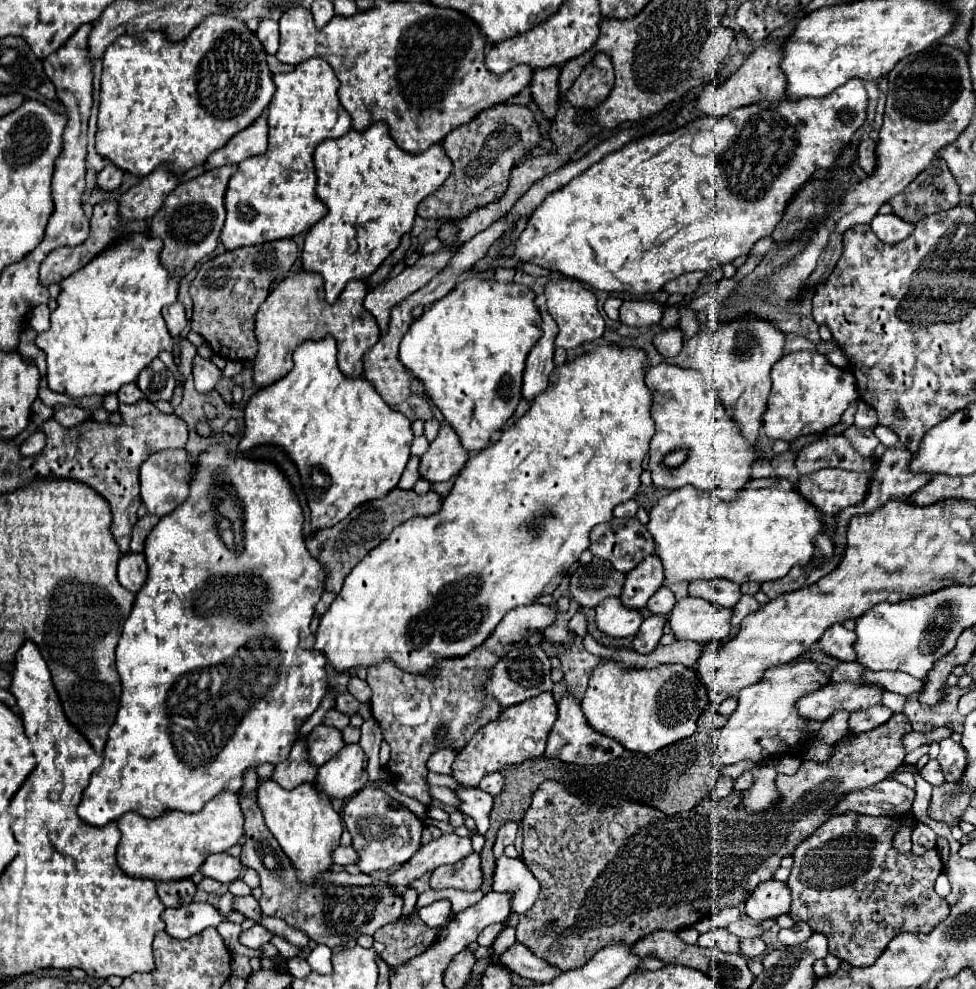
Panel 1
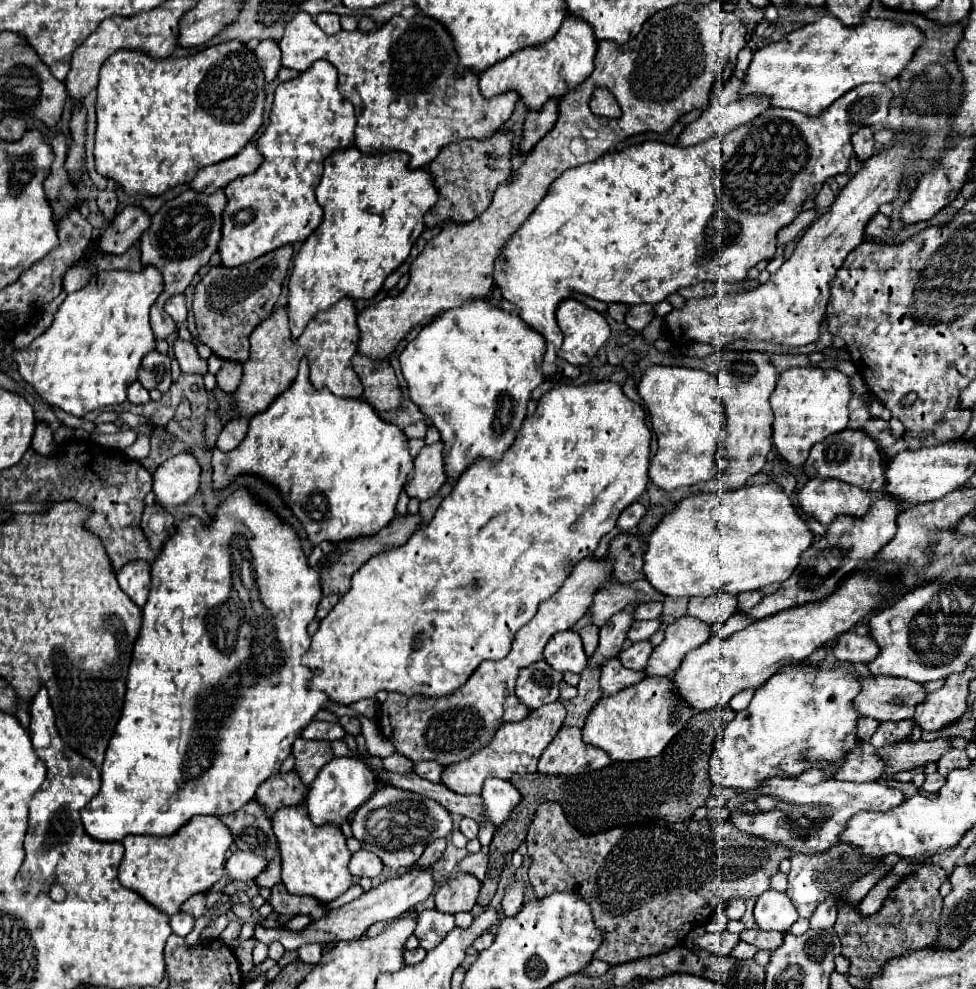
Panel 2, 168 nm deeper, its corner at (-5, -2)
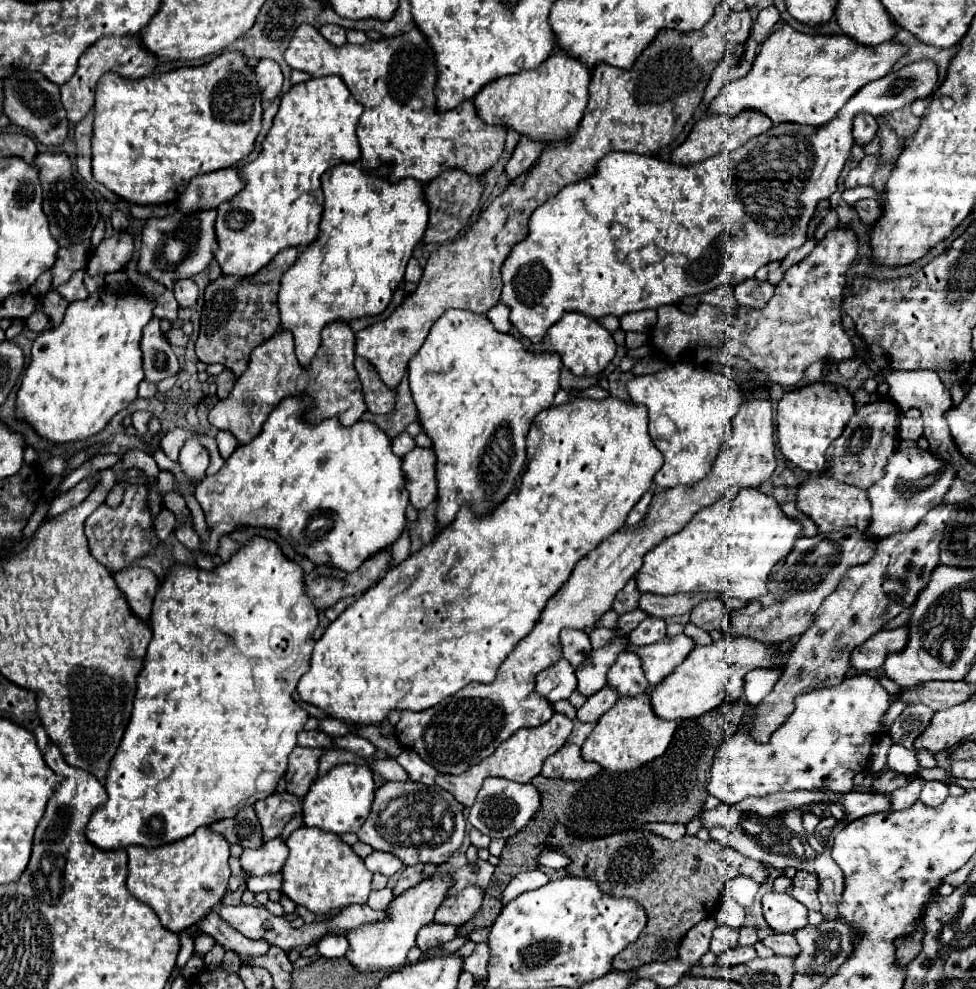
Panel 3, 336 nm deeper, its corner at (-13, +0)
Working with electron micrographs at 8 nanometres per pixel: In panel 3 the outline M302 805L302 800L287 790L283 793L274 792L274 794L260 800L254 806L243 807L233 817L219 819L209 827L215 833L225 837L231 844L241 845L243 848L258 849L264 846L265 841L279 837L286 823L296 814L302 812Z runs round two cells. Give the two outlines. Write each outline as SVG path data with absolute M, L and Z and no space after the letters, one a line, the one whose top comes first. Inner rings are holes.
M287 790L283 793L274 792L257 802L253 809L262 827L263 839L269 841L279 837L286 823L302 812L302 805L302 800Z
M253 806L243 807L236 815L219 819L210 826L212 831L225 837L231 844L258 849L264 846L263 831Z

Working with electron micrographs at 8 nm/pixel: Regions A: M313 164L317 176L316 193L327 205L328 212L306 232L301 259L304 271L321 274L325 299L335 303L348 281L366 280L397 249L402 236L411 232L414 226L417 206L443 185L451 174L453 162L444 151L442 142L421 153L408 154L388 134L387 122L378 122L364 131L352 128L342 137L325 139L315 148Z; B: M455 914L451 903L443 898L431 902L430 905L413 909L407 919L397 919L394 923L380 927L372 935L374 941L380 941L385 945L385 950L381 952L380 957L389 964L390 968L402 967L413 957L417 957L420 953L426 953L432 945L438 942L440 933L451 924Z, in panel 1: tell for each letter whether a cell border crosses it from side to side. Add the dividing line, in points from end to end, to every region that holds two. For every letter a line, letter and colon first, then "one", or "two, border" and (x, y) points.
A: one
B: two, border (418, 908), (418, 916), (428, 926), (432, 927), (441, 925), (452, 910)

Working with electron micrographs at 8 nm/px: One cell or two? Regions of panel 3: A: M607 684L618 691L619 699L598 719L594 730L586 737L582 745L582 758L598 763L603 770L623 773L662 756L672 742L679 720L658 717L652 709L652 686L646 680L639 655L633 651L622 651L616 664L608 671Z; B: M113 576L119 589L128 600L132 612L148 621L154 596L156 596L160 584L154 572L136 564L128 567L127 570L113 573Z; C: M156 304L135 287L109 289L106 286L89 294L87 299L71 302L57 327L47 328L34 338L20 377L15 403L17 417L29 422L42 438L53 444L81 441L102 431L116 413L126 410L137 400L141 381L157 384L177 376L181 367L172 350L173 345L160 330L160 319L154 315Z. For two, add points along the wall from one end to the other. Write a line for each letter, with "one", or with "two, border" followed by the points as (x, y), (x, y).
A: two, border (649, 691), (634, 694), (619, 696)
B: one
C: two, border (154, 316), (143, 328), (140, 341), (142, 369), (145, 379)

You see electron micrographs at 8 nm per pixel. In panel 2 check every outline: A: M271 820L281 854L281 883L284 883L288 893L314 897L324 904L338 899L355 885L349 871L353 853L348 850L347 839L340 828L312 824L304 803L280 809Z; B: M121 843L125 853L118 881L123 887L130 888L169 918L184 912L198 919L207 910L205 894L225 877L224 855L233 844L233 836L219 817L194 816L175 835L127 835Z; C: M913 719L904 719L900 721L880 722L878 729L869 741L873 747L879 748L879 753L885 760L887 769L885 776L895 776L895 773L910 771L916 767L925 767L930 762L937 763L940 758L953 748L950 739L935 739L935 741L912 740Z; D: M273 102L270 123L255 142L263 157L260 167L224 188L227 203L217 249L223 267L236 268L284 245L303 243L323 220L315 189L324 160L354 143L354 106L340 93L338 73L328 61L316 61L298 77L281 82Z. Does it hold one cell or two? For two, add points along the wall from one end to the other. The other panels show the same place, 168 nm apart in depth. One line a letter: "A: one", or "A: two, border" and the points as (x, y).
A: one
B: two, border (204, 894), (196, 893), (190, 896), (181, 905), (181, 911)
C: two, border (911, 738), (908, 737), (891, 746), (879, 748)
D: one

